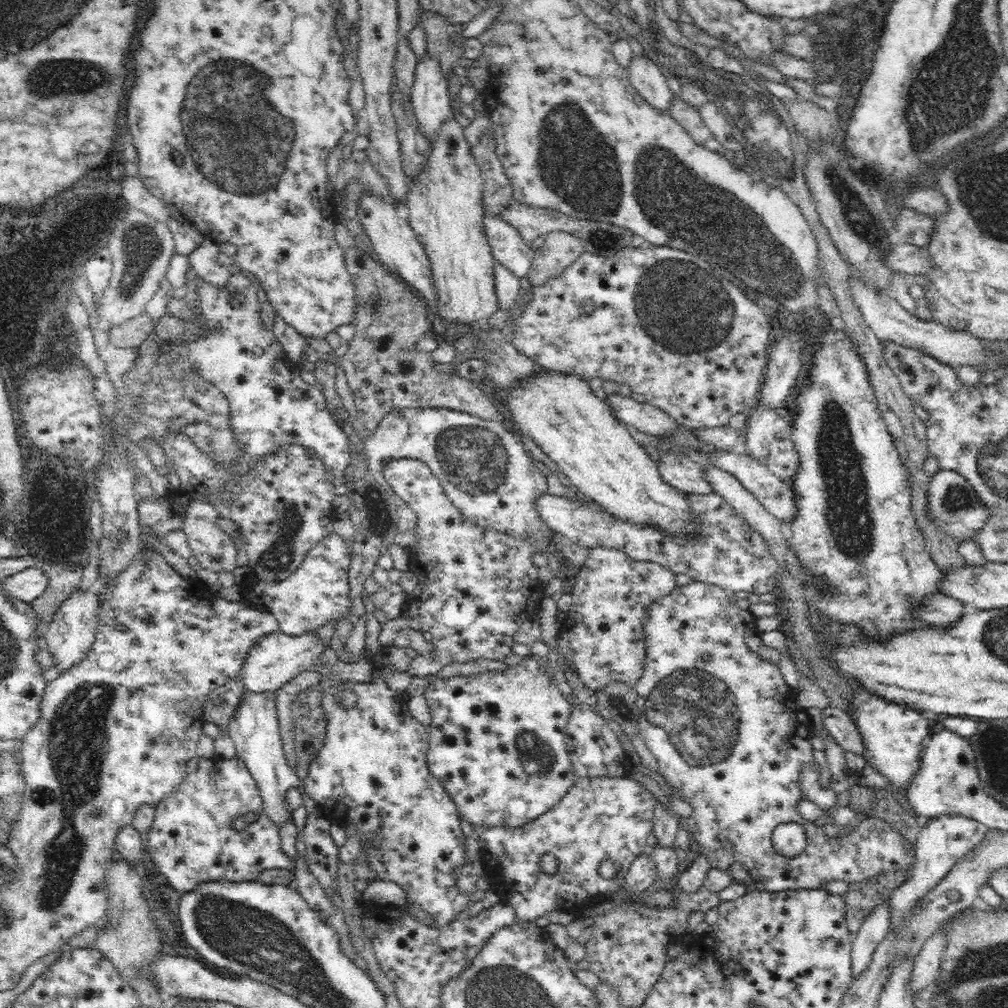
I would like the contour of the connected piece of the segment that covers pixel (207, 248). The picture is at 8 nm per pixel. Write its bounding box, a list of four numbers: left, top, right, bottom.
[189,237,234,285]

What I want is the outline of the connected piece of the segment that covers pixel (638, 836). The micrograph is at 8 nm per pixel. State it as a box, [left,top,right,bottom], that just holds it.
[472,775,654,922]

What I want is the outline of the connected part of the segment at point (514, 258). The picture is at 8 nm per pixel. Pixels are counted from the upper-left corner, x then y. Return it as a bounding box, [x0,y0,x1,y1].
[486,214,535,278]

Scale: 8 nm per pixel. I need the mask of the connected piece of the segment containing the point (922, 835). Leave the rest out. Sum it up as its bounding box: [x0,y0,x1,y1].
[893,812,990,922]

